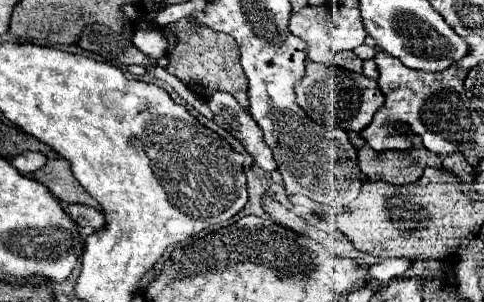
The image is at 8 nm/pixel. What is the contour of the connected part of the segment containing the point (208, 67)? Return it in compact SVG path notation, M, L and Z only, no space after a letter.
M186 18L178 24L164 26L164 36L168 40L168 72L180 78L194 94L198 94L204 100L210 100L214 92L222 90L232 94L238 104L248 110L248 80L240 66L240 52L236 46L236 40L228 34L214 32L206 26L190 26Z

